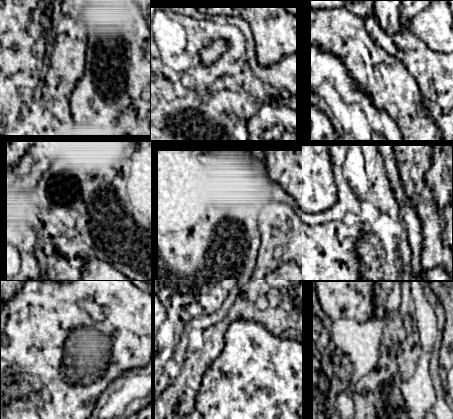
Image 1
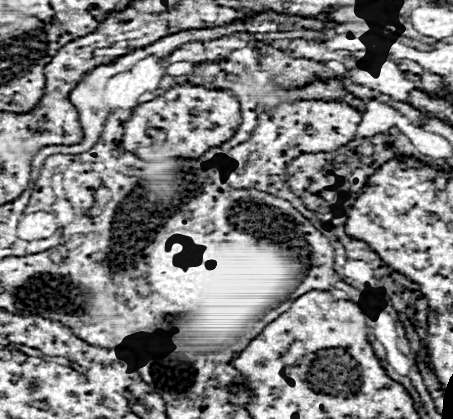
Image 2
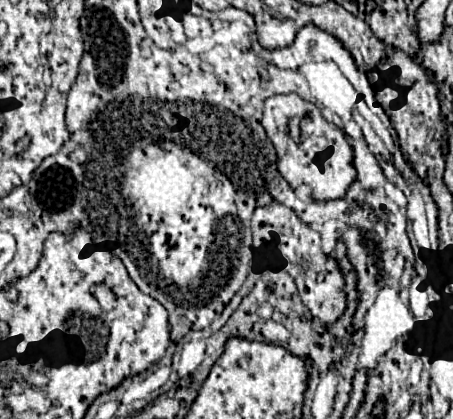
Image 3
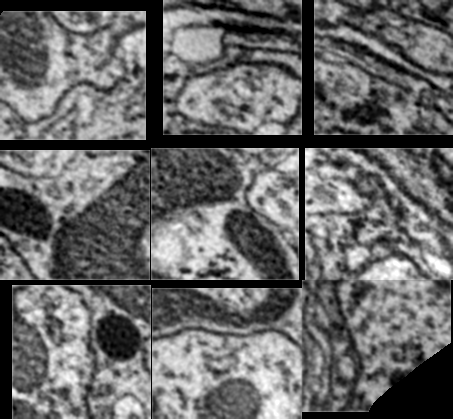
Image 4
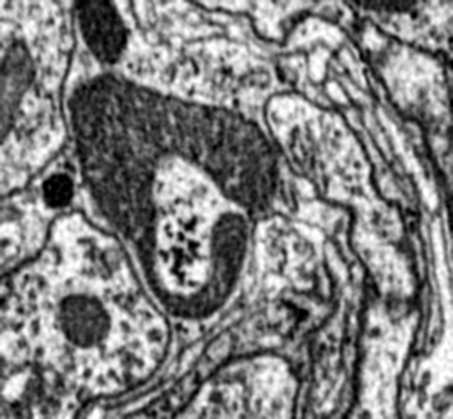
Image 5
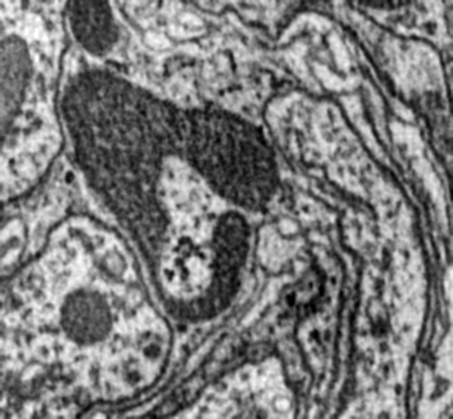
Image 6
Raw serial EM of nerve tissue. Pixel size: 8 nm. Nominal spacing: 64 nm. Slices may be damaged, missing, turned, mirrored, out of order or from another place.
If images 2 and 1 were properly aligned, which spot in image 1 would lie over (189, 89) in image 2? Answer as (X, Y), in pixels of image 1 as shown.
(336, 155)

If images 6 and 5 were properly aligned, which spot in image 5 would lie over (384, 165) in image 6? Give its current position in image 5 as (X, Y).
(385, 170)

